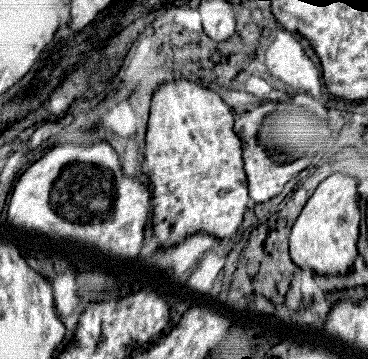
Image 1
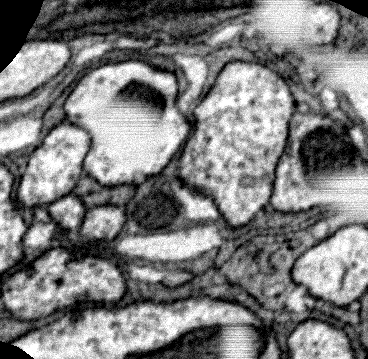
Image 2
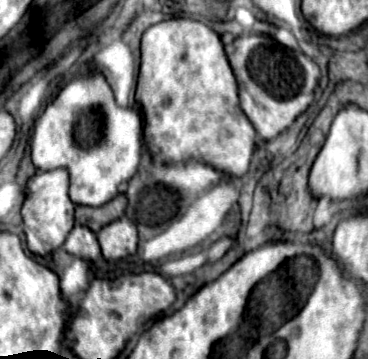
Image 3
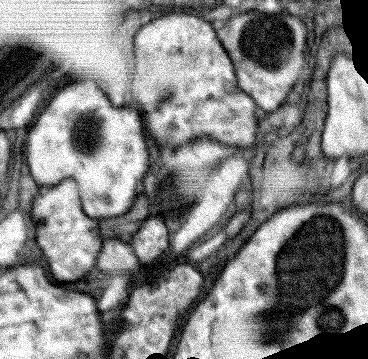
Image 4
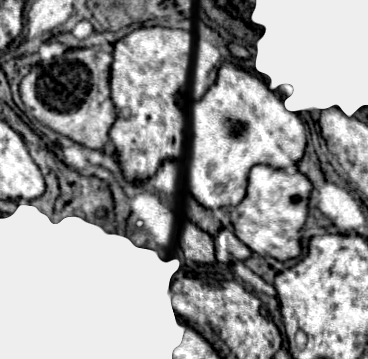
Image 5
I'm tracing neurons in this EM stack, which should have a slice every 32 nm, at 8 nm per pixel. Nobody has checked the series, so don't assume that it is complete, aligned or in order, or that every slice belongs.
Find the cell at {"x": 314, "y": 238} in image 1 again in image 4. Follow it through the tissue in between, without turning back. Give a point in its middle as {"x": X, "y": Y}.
{"x": 362, "y": 120}

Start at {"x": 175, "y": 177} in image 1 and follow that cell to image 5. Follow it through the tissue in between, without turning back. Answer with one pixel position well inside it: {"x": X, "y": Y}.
{"x": 162, "y": 86}

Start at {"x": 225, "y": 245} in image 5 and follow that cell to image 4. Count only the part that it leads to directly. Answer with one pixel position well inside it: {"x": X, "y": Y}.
{"x": 118, "y": 258}

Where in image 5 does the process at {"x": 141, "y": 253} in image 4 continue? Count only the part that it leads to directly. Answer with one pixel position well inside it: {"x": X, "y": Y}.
{"x": 195, "y": 246}

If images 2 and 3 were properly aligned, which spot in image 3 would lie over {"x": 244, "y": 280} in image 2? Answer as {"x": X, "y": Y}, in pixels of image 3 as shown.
{"x": 272, "y": 222}

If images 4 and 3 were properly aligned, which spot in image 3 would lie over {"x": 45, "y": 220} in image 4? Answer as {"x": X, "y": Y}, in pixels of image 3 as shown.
{"x": 33, "y": 194}

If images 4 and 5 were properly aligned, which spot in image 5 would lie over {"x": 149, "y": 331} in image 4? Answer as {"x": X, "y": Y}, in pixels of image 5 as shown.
{"x": 243, "y": 326}

